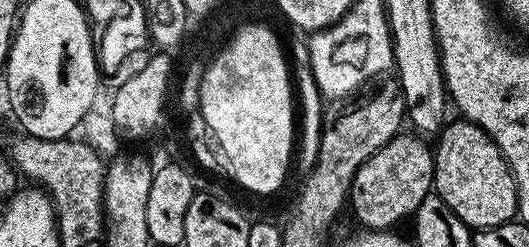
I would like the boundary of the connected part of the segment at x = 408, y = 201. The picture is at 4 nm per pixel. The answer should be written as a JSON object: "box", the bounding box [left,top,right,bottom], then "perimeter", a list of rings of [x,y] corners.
{"box":[350,133,436,231],"perimeter":[[[398,133],[378,153],[374,153],[358,169],[358,173],[352,182],[350,192],[350,211],[361,224],[361,228],[370,231],[386,231],[395,228],[395,223],[400,223],[404,218],[415,216],[418,205],[430,194],[434,187],[434,176],[436,173],[436,160],[431,146],[428,147],[423,138],[416,133]]]}

